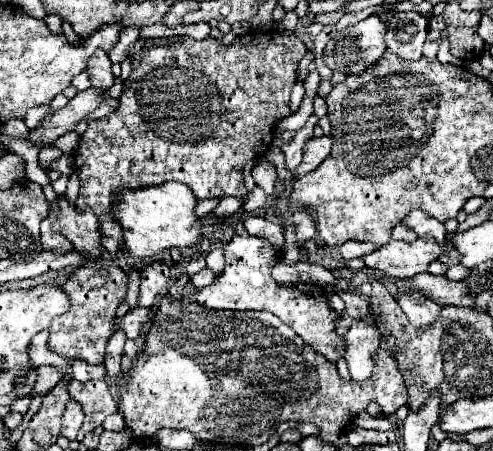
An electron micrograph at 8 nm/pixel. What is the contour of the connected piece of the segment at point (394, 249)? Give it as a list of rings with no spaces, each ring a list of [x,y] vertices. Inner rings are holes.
[[[417,238],[415,242],[395,242],[391,240],[389,244],[377,248],[375,252],[363,256],[365,266],[377,268],[389,276],[399,276],[399,278],[411,278],[419,272],[425,272],[427,266],[439,258],[443,250],[439,244],[431,238]]]

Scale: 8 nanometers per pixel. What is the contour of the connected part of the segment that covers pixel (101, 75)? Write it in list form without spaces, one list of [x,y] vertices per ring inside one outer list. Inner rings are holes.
[[[97,50],[91,58],[89,58],[89,66],[87,72],[91,76],[91,86],[99,88],[99,90],[107,90],[113,86],[113,72],[111,72],[111,60],[107,56],[107,52]]]

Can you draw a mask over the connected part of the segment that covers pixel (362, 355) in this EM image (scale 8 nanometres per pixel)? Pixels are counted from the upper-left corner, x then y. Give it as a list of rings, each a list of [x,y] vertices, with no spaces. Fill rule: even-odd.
[[[353,322],[349,332],[345,334],[347,354],[345,360],[349,364],[351,378],[363,382],[371,376],[375,368],[375,352],[381,348],[381,334],[371,322]]]

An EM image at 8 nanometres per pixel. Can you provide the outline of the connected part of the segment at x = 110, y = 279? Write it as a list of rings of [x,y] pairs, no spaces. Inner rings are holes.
[[[103,264],[101,268],[79,268],[79,272],[71,274],[61,288],[71,300],[71,310],[63,316],[57,316],[49,328],[49,346],[63,356],[79,358],[89,364],[101,364],[105,358],[105,348],[109,338],[115,332],[115,310],[125,300],[129,288],[129,274],[115,266]]]

